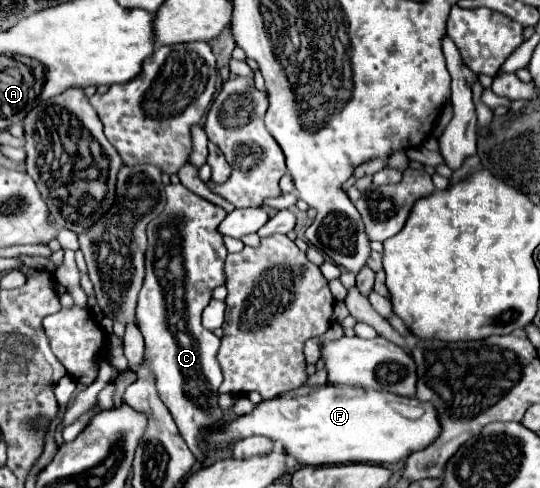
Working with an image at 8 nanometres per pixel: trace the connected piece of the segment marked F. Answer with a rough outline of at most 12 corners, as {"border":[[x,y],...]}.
{"border":[[300,386],[206,436],[266,436],[300,464],[394,464],[440,436],[434,404]]}

